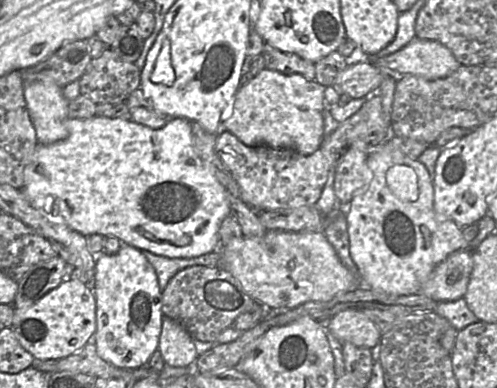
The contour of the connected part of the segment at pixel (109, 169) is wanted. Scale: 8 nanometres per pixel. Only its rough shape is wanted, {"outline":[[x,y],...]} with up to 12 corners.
{"outline":[[67,118],[20,189],[84,236],[194,258],[229,192],[191,123]]}

